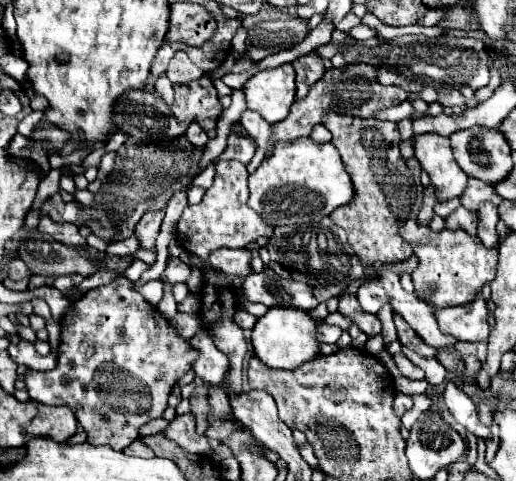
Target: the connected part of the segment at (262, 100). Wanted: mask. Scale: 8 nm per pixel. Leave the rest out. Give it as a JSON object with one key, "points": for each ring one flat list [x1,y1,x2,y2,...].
{"points":[[285,63,281,67,275,69,265,69,259,71,257,75,253,75,245,87,245,97,247,97,247,109,257,111,267,123,279,123,289,115,289,107,295,101,295,71,291,67,291,63]]}

